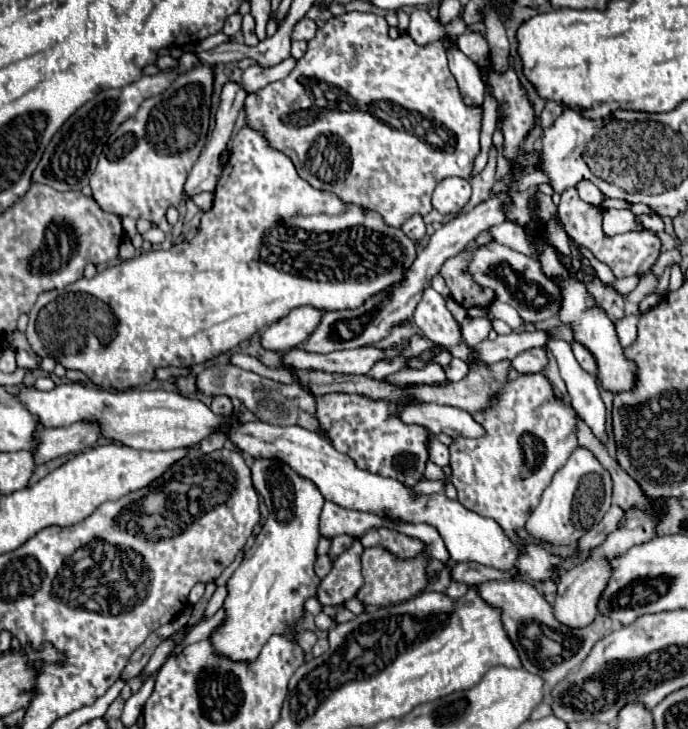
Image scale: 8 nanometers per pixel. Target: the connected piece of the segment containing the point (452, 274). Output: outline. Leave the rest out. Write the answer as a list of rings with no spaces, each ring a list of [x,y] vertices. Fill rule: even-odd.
[[[483,231],[483,233],[479,233],[479,237],[475,237],[475,241],[467,249],[463,249],[463,253],[457,253],[455,257],[451,257],[443,263],[441,275],[445,277],[445,283],[451,289],[451,297],[465,309],[471,309],[475,305],[489,307],[495,301],[495,291],[483,289],[481,285],[475,285],[471,273],[467,273],[473,251],[491,243],[491,241],[493,241],[491,233]]]

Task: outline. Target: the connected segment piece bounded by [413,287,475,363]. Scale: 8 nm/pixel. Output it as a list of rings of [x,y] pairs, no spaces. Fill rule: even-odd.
[[[433,287],[425,289],[423,299],[415,309],[413,321],[431,341],[447,347],[453,357],[471,363],[469,359],[475,351],[463,343],[459,323],[453,319],[451,311],[447,309],[443,295],[439,295]]]

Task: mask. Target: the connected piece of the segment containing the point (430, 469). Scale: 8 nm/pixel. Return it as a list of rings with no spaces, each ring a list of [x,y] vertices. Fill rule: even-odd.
[[[427,463],[427,471],[425,471],[425,479],[431,479],[431,481],[449,481],[447,475],[443,473],[441,467],[437,467],[435,463]]]

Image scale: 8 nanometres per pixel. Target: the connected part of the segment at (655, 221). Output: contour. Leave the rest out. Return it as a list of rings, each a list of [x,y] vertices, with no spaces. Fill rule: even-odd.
[[[641,215],[639,217],[639,223],[643,223],[643,225],[647,225],[651,231],[655,231],[655,233],[661,233],[663,231],[663,221],[659,219],[659,215]]]

